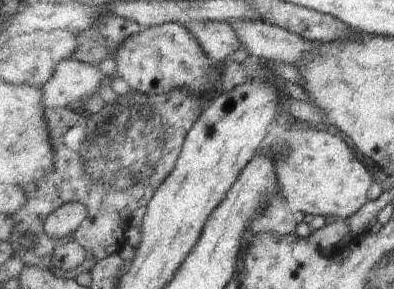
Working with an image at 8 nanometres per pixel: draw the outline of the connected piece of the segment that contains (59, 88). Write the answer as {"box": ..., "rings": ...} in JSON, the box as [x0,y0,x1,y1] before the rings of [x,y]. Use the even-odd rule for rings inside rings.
{"box":[37,58,107,109],"rings":[[[71,58],[57,64],[52,79],[37,87],[44,92],[44,106],[54,109],[67,107],[73,100],[85,101],[107,81],[96,65]]]}

